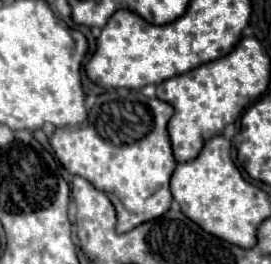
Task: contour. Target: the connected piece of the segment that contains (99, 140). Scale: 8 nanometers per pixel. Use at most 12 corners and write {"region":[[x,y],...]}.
{"region":[[109,89],[51,147],[135,215],[171,207],[173,107]]}

